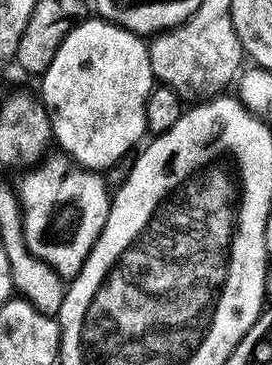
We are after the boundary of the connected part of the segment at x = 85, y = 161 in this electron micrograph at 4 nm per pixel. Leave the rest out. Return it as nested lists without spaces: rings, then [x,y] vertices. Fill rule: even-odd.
[[[87,17],[76,23],[74,29],[61,41],[57,57],[41,76],[41,102],[51,122],[51,133],[56,144],[63,146],[62,154],[80,167],[102,172],[111,167],[130,147],[140,146],[139,138],[148,134],[145,105],[151,88],[157,80],[147,52],[148,44],[138,35],[98,17]]]

